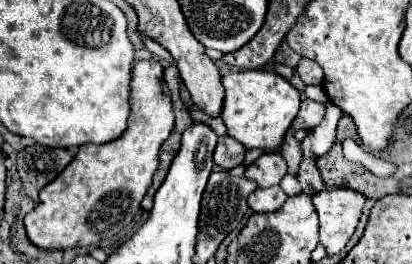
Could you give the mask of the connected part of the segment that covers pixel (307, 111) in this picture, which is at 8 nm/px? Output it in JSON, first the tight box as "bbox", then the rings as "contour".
{"bbox":[293,99,325,129],"contour":[[[305,99],[301,103],[301,109],[293,121],[293,127],[295,129],[311,129],[311,127],[317,127],[321,121],[323,121],[323,115],[325,115],[325,103],[319,103],[319,101],[311,101],[311,99]]]}

